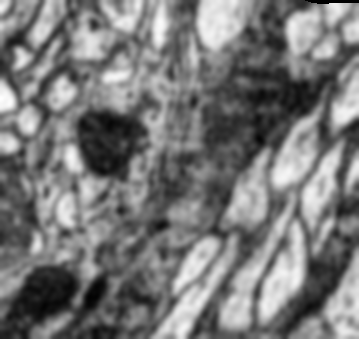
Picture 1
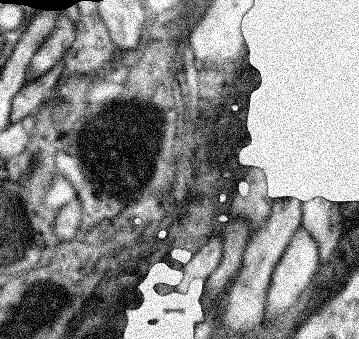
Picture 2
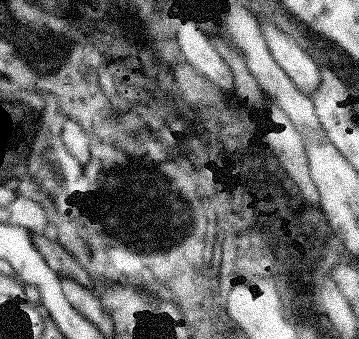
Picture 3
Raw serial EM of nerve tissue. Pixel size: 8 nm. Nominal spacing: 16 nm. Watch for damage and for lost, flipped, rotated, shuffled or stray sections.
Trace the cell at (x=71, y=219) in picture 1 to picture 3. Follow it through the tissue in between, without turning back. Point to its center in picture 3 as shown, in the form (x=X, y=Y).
(x=74, y=138)

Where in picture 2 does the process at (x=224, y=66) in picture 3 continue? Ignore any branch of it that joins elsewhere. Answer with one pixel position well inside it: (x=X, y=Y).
(x=197, y=269)

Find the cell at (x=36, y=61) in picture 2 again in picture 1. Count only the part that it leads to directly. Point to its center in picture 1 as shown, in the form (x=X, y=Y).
(x=54, y=10)

